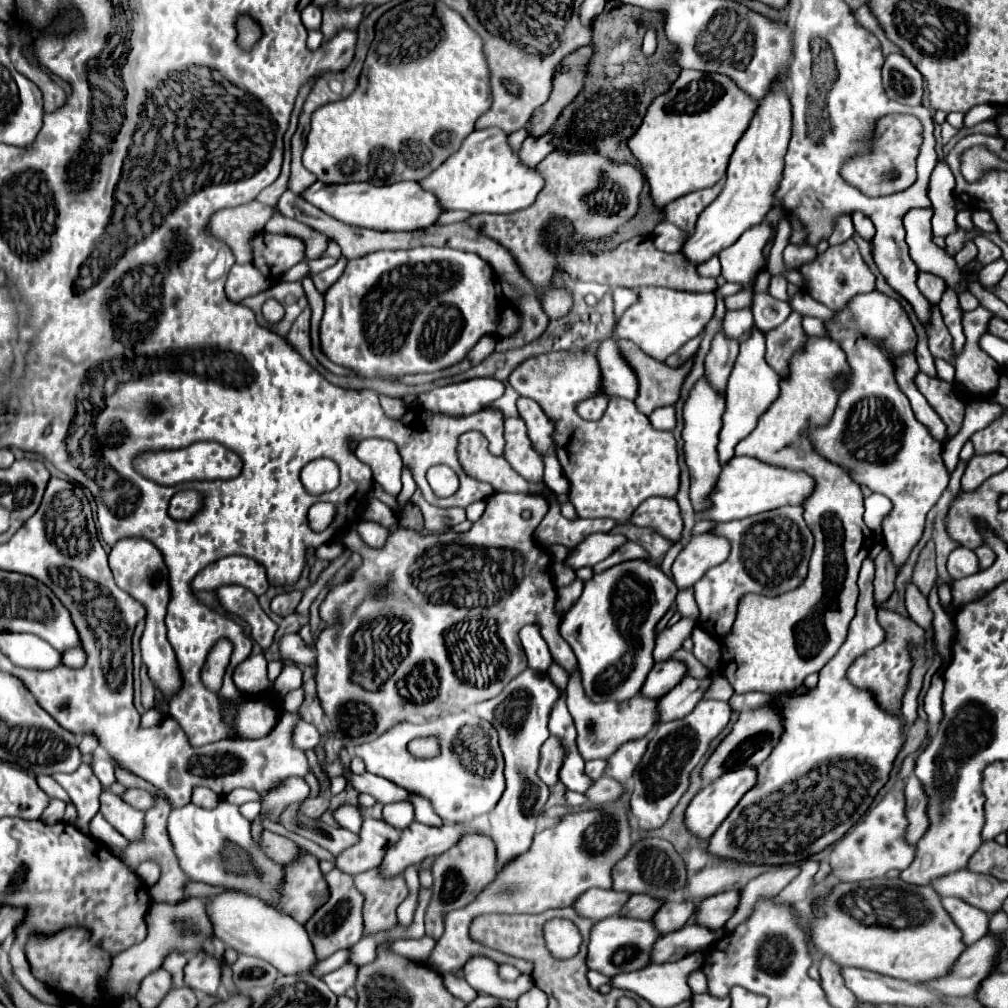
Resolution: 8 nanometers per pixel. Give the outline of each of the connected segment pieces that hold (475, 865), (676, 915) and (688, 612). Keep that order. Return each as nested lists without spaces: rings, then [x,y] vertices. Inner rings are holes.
[[[466,833],[446,853],[438,855],[432,863],[432,899],[426,909],[426,935],[440,939],[444,933],[444,915],[472,903],[482,889],[486,889],[496,877],[496,847],[488,835]]]
[[[682,901],[682,903],[664,903],[664,907],[660,907],[654,925],[658,927],[658,931],[672,933],[682,929],[686,923],[692,921],[696,913],[696,903],[692,901]]]
[[[692,587],[684,589],[684,591],[678,591],[676,609],[678,609],[678,613],[682,617],[694,617],[694,619],[698,619],[698,607],[696,607],[696,601],[694,601]]]

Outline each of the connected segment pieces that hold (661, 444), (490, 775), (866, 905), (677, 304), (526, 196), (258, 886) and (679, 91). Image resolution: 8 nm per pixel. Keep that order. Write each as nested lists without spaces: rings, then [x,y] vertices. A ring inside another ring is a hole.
[[[570,351],[546,353],[534,359],[526,359],[526,363],[518,365],[510,375],[510,385],[518,391],[518,395],[530,397],[540,403],[546,417],[554,423],[552,441],[556,443],[556,457],[570,481],[570,501],[580,518],[612,518],[618,525],[629,523],[635,509],[648,497],[674,497],[680,485],[680,465],[676,439],[670,431],[658,431],[652,427],[650,419],[640,413],[634,401],[622,397],[610,397],[608,409],[600,421],[586,421],[576,413],[576,403],[590,399],[592,395],[602,393],[602,371],[596,359],[590,355],[582,355],[582,359],[574,359]],[[558,355],[566,355],[562,363],[558,363]]]
[[[468,711],[436,717],[422,725],[398,723],[374,743],[356,747],[356,755],[366,763],[366,771],[380,775],[398,787],[426,797],[444,823],[468,823],[482,813],[490,813],[504,793],[504,759],[498,749],[496,729]],[[408,727],[434,727],[440,753],[432,759],[408,755]]]
[[[888,877],[840,883],[826,899],[824,911],[826,917],[812,927],[812,941],[842,967],[860,967],[924,985],[946,977],[966,949],[962,931],[928,885],[906,885],[902,879]]]
[[[638,287],[638,301],[632,303],[616,325],[616,337],[634,341],[642,351],[658,361],[666,361],[686,341],[704,331],[706,323],[714,315],[714,293],[690,293],[664,287]]]
[[[488,127],[472,131],[462,147],[420,185],[434,191],[446,209],[464,209],[470,213],[514,213],[536,201],[536,195],[544,187],[544,177],[536,167],[522,163],[518,151],[508,145],[508,135],[502,129]]]
[[[220,801],[212,811],[192,803],[172,809],[168,819],[168,833],[174,843],[174,853],[180,861],[180,867],[192,881],[214,887],[228,887],[238,893],[258,897],[270,907],[278,907],[282,897],[280,885],[284,881],[284,867],[268,859],[258,843],[252,841],[250,821],[240,815],[236,805]]]
[[[684,69],[676,79],[676,83],[670,87],[670,91],[654,99],[654,105],[650,105],[650,111],[646,113],[642,127],[636,131],[634,139],[630,139],[630,151],[642,165],[642,171],[650,183],[650,193],[654,203],[662,209],[664,205],[686,193],[716,185],[726,175],[728,159],[738,139],[748,129],[756,109],[758,101],[750,99],[730,77],[720,73]]]

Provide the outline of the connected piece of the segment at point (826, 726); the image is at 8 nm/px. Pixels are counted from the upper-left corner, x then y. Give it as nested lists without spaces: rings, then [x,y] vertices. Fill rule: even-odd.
[[[868,557],[860,569],[858,611],[850,623],[848,637],[838,655],[820,671],[820,681],[812,691],[794,697],[786,693],[744,693],[730,697],[732,711],[741,712],[764,703],[782,707],[779,711],[786,731],[770,759],[758,767],[756,787],[740,799],[710,837],[710,853],[746,863],[798,863],[838,841],[862,819],[878,791],[886,785],[894,759],[906,739],[904,719],[902,715],[884,711],[870,691],[854,687],[846,677],[848,667],[886,637],[876,621],[872,581],[874,559]],[[808,775],[816,779],[810,781]]]

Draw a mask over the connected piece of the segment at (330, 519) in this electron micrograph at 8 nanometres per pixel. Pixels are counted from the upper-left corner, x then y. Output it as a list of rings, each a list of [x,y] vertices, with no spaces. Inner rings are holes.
[[[316,503],[310,507],[307,518],[310,519],[310,527],[314,531],[324,531],[334,523],[336,507],[332,503]]]

